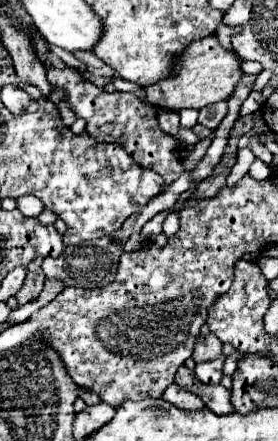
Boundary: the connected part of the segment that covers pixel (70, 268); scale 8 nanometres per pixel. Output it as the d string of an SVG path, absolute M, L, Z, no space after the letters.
M243 73L242 77L240 77L240 80L236 83L236 87L234 87L234 91L232 91L232 95L230 95L230 99L228 99L228 117L222 119L222 123L220 123L220 127L218 127L218 133L216 133L216 137L212 139L212 145L208 147L204 159L202 159L192 171L184 171L182 177L180 177L178 181L174 181L164 193L160 193L160 195L154 197L146 207L142 207L140 211L136 211L134 215L130 215L118 231L114 231L114 233L110 233L110 235L106 235L106 237L102 237L102 239L96 239L96 241L92 241L92 243L84 243L84 245L76 245L76 247L66 247L64 253L62 253L60 257L46 257L44 263L42 263L44 275L62 281L66 287L74 285L74 287L82 287L82 289L106 287L108 283L112 283L114 277L116 277L118 259L120 259L120 255L124 253L124 249L122 249L124 241L126 241L132 233L138 233L138 231L142 229L142 225L144 225L146 221L150 221L156 213L160 213L160 211L164 211L164 209L170 209L170 207L176 203L178 195L180 195L182 191L188 191L188 189L192 187L192 183L198 183L198 181L206 179L208 175L212 175L214 167L218 165L218 161L220 161L220 157L222 157L222 153L224 153L224 147L226 147L226 143L228 143L230 129L232 129L232 125L234 125L234 121L236 121L236 117L238 117L240 105L242 105L242 101L250 95L250 91L252 91L257 77L258 75L254 76L246 73Z

